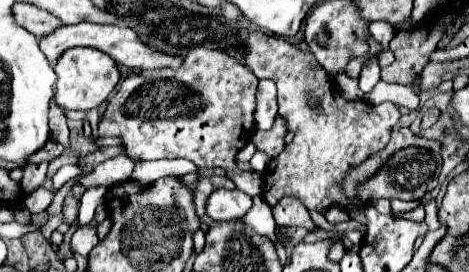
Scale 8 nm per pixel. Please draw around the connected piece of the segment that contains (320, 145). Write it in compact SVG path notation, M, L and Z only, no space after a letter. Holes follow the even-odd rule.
M249 32L243 52L245 66L257 78L269 78L277 84L279 114L287 120L287 130L293 132L293 140L271 160L267 172L263 172L263 198L267 204L271 206L283 196L293 196L309 210L321 212L329 206L353 208L351 204L357 204L357 200L349 200L341 194L339 180L351 164L363 162L371 152L377 152L389 142L389 132L401 116L399 108L391 102L373 106L363 100L345 100L335 90L335 82L329 74L321 72L315 58L289 44L285 38ZM311 100L315 100L317 106L311 106Z

